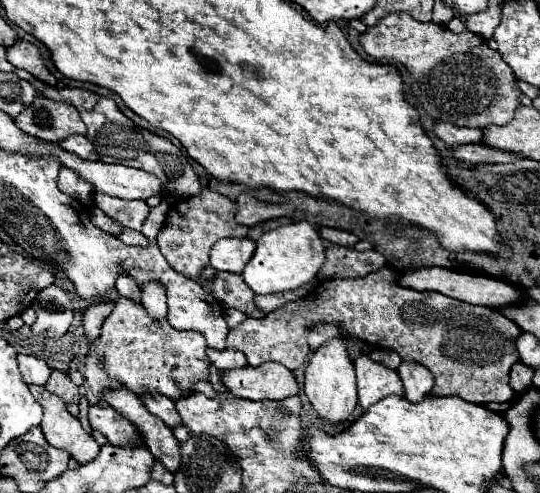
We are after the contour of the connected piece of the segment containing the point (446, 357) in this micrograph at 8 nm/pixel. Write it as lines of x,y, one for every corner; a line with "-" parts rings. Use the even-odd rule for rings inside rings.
383,267
377,273
357,279
327,279
321,283
321,289
315,299
297,299
281,309
275,309
263,319
245,319
237,329
231,329
227,335
227,347
243,351
251,367
259,367
265,361
275,361
285,365
287,369
295,371
303,367
309,359
309,331
319,323
333,323
337,327
345,327
345,331
365,345
373,349
389,349
401,355
401,359
415,361
425,365
433,377
435,387
431,395
445,397
457,395
471,403
491,403
491,401
511,401
513,389
509,385
509,371
519,361
519,353
515,347
521,329
517,323
507,319
501,311
469,305
459,299
441,295
437,291
415,291
409,287
399,285
399,273
391,267

